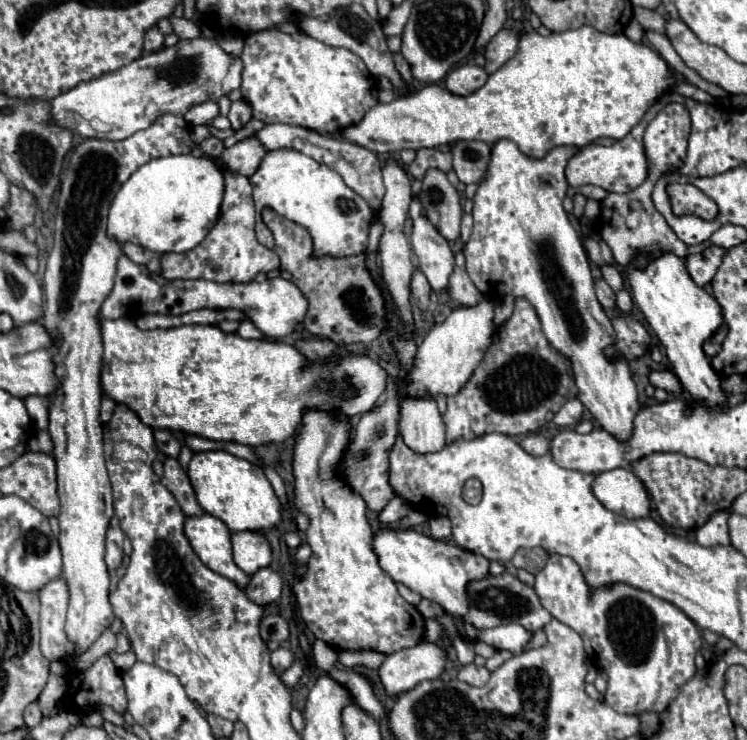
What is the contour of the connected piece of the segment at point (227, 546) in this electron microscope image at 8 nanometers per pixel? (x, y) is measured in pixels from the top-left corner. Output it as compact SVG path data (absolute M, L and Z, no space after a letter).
M211 514L185 518L185 536L207 568L237 582L241 588L247 586L249 576L237 568L231 556L231 532L219 518Z

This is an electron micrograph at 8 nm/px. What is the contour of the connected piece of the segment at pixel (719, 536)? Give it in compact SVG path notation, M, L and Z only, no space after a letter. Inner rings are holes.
M717 512L713 514L701 528L695 530L695 540L701 546L727 546L729 544L729 532L727 532L727 516L729 512Z

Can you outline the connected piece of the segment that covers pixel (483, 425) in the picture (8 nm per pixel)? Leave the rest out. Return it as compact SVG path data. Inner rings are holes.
M517 298L511 318L505 324L501 324L493 334L493 342L483 362L475 368L475 372L471 374L467 384L459 390L459 394L447 396L447 412L443 414L443 422L447 426L447 442L453 442L457 438L477 438L491 432L501 432L509 436L533 432L543 424L551 422L553 416L559 412L559 408L575 396L577 386L571 362L547 342L541 330L539 316L531 306L531 302L527 302L525 298Z

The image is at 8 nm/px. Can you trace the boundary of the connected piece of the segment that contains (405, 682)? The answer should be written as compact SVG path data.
M421 640L411 648L397 650L385 658L379 668L387 694L397 696L415 688L423 680L439 678L447 664L447 652L429 640Z

